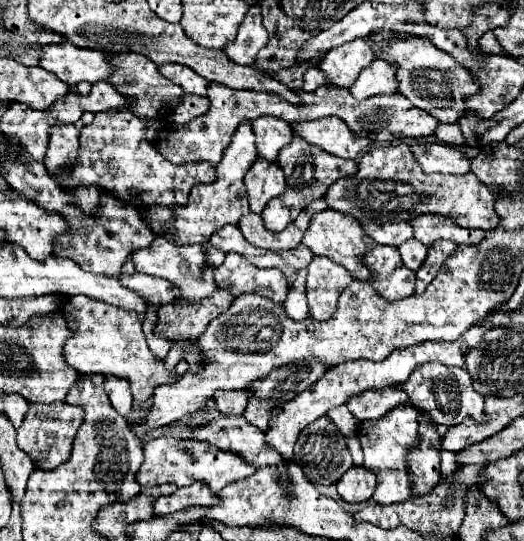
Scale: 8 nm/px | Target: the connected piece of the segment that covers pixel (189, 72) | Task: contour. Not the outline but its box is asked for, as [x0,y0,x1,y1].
[159,63,207,95]

